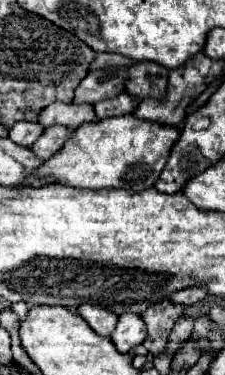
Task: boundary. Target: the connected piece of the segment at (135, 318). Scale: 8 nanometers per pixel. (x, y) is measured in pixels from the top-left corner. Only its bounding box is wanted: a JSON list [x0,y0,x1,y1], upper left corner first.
[112,313,146,353]

